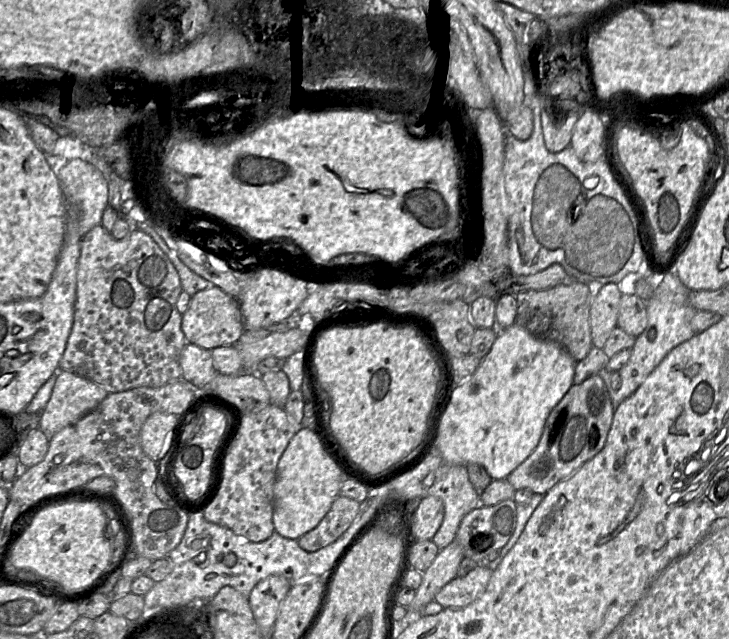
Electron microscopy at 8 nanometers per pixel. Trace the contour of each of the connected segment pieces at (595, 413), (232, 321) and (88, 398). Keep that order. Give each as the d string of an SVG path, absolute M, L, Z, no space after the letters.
M592 375L579 385L572 385L546 419L541 438L534 451L507 477L515 489L529 489L545 495L555 484L570 477L598 454L606 443L614 406L604 380Z
M218 287L206 288L195 293L187 311L182 315L182 331L186 343L192 343L206 350L235 345L244 332L244 320L236 297Z
M58 369L50 400L40 413L39 429L50 441L60 430L97 408L108 394L93 381Z

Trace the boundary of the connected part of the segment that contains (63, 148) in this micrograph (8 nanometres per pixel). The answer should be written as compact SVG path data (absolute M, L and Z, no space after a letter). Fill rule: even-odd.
M60 136L53 151L44 154L44 156L56 175L64 165L73 159L81 159L90 163L93 151L93 147L83 143L78 138Z

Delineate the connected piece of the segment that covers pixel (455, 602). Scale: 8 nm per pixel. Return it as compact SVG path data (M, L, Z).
M477 566L464 577L455 577L435 596L434 601L444 609L463 608L474 602L485 591L492 572Z

